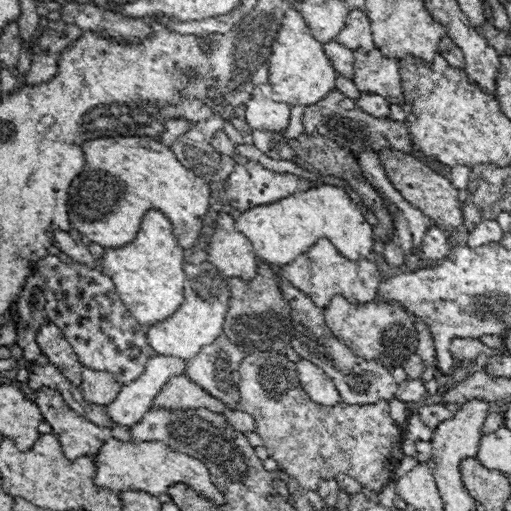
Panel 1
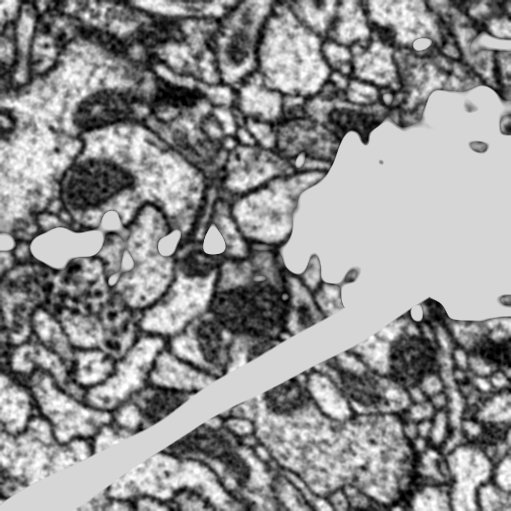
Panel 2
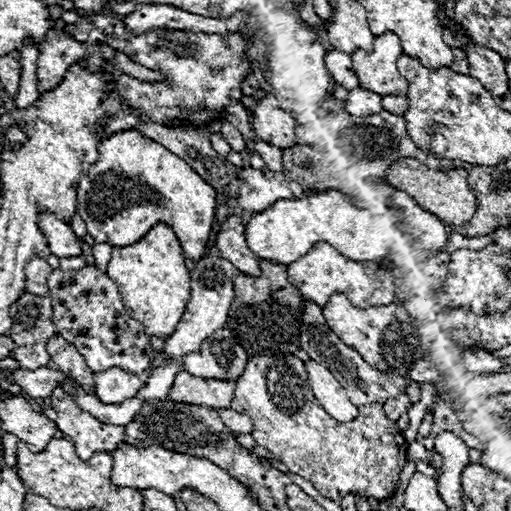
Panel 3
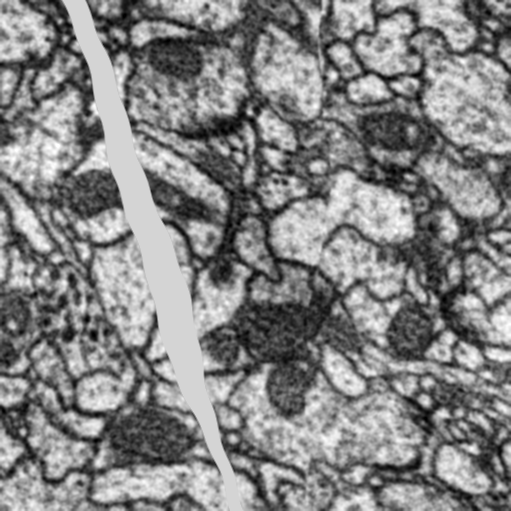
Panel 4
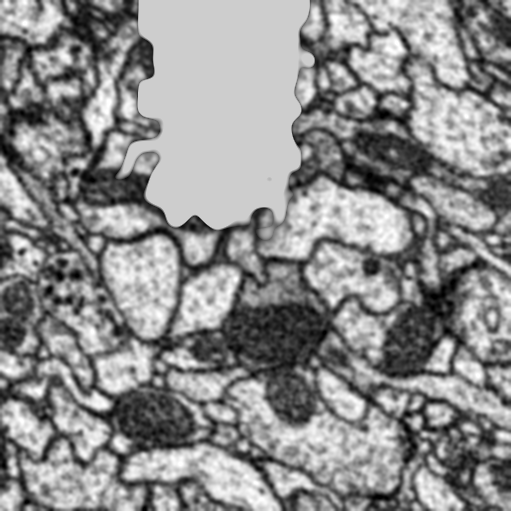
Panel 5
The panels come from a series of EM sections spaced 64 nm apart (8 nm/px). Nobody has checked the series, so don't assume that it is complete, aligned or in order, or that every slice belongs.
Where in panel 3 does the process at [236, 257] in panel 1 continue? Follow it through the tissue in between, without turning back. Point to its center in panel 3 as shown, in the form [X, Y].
[232, 242]

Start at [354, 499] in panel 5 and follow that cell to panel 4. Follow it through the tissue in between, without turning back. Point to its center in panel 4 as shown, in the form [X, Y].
[356, 473]

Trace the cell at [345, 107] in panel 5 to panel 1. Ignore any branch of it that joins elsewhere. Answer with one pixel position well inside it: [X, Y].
[372, 104]

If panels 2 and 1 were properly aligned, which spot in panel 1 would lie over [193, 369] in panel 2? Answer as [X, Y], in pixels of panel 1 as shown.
[204, 386]

